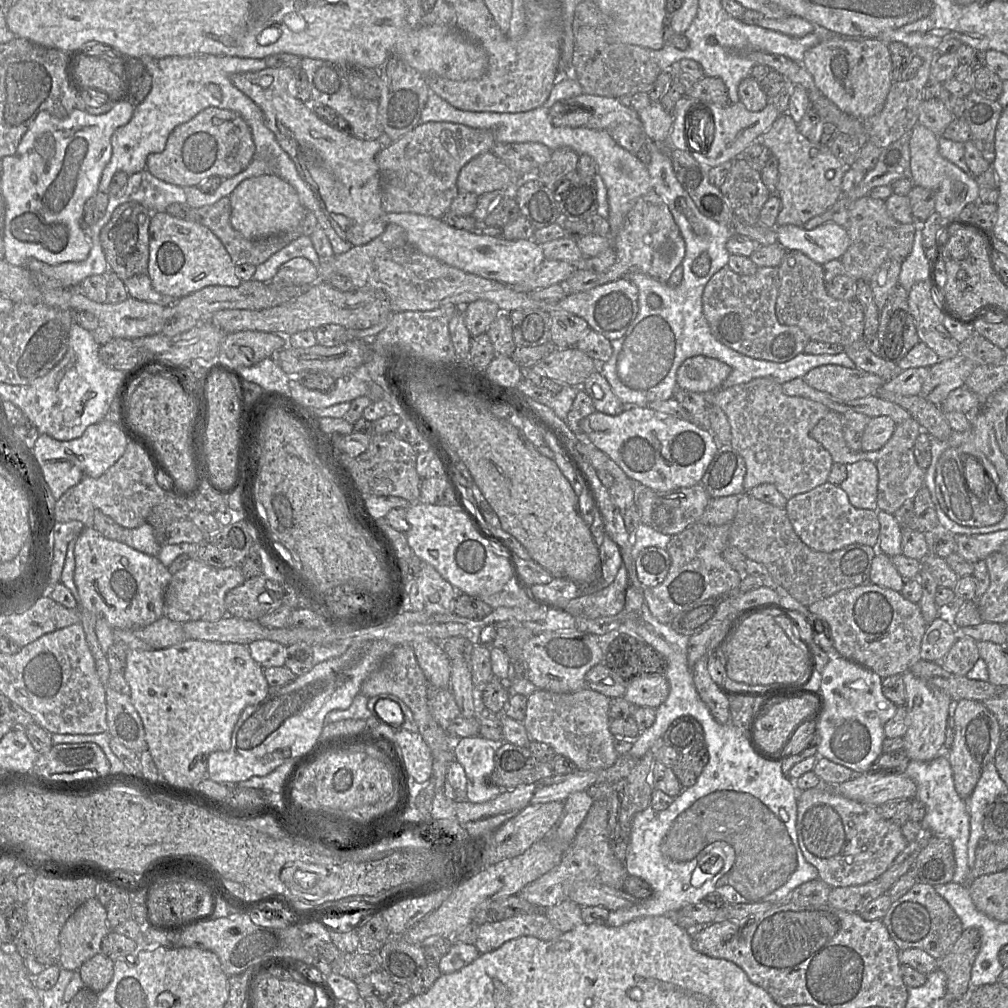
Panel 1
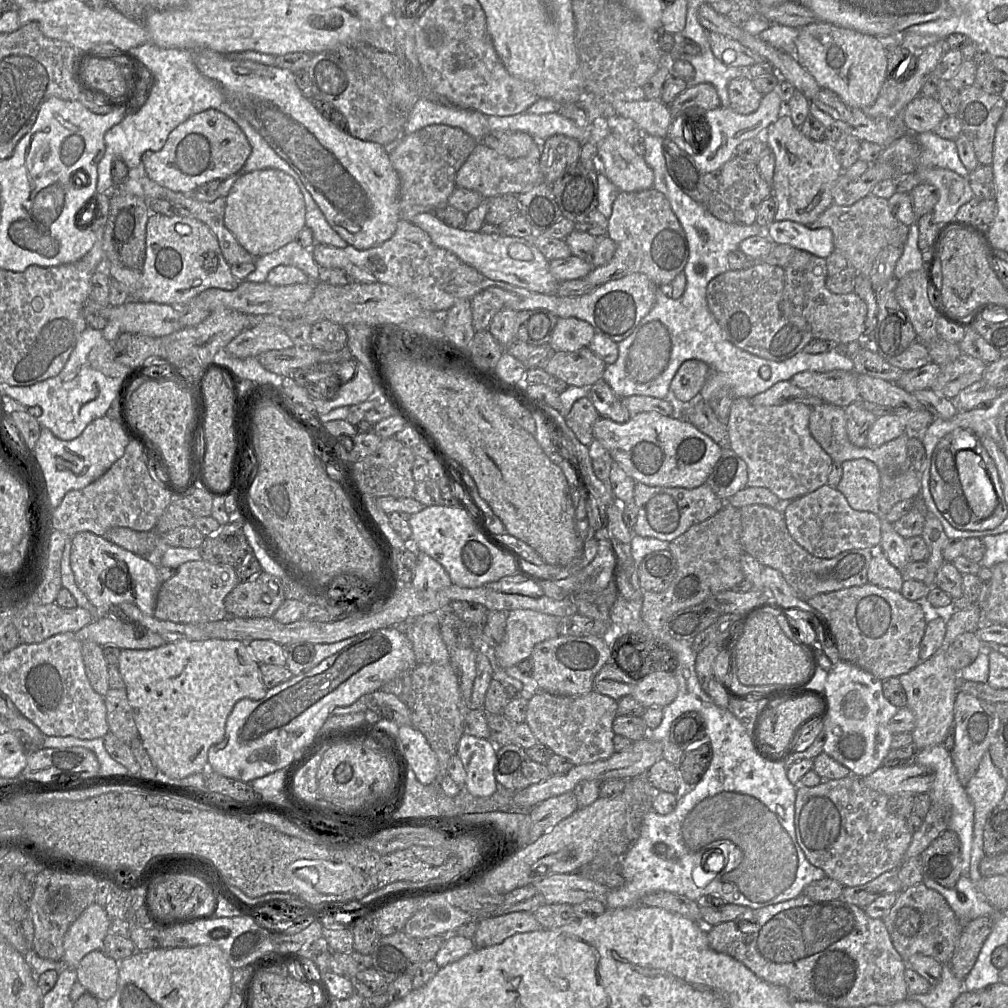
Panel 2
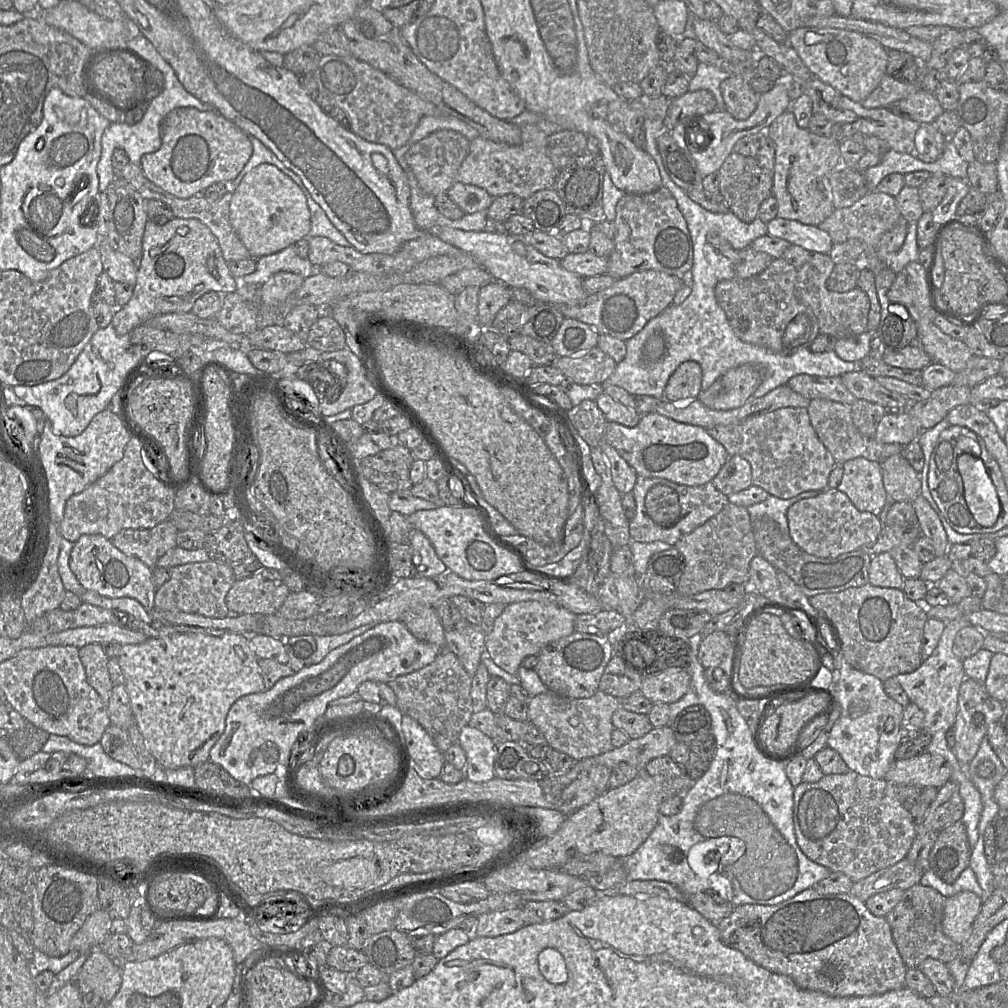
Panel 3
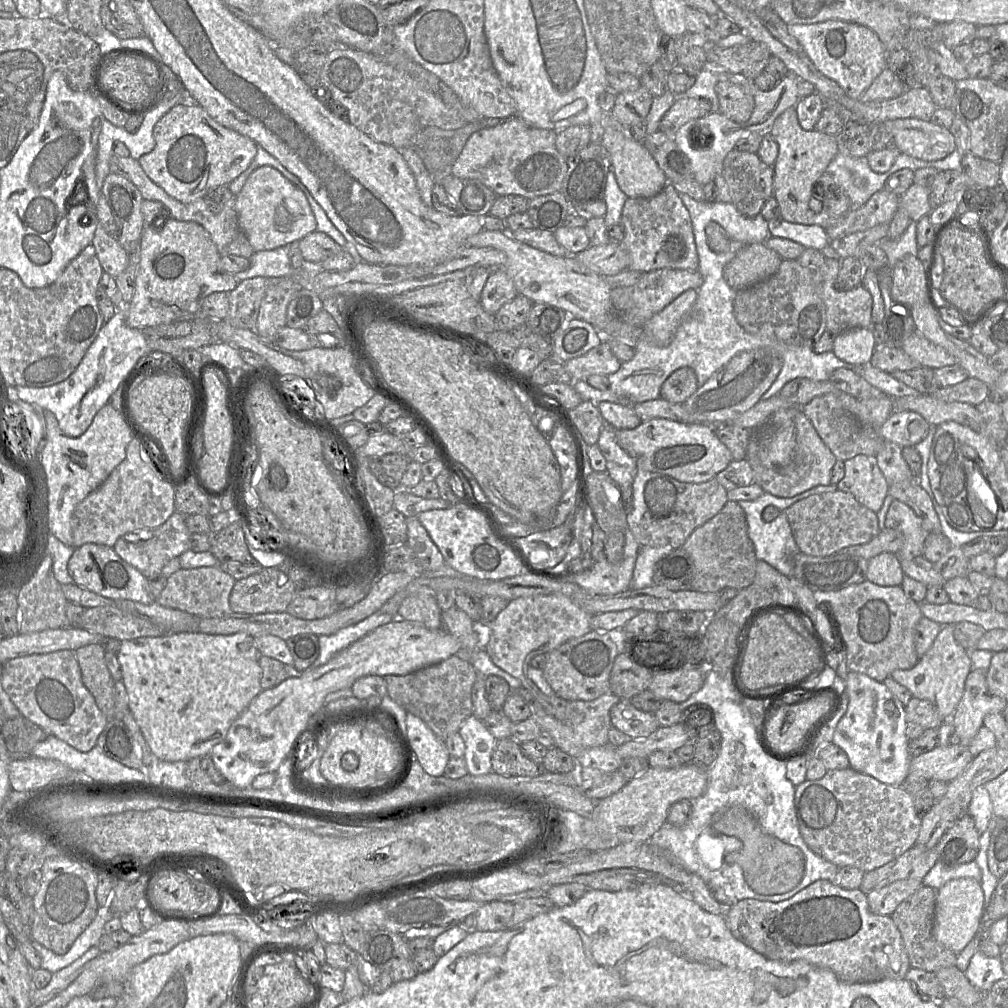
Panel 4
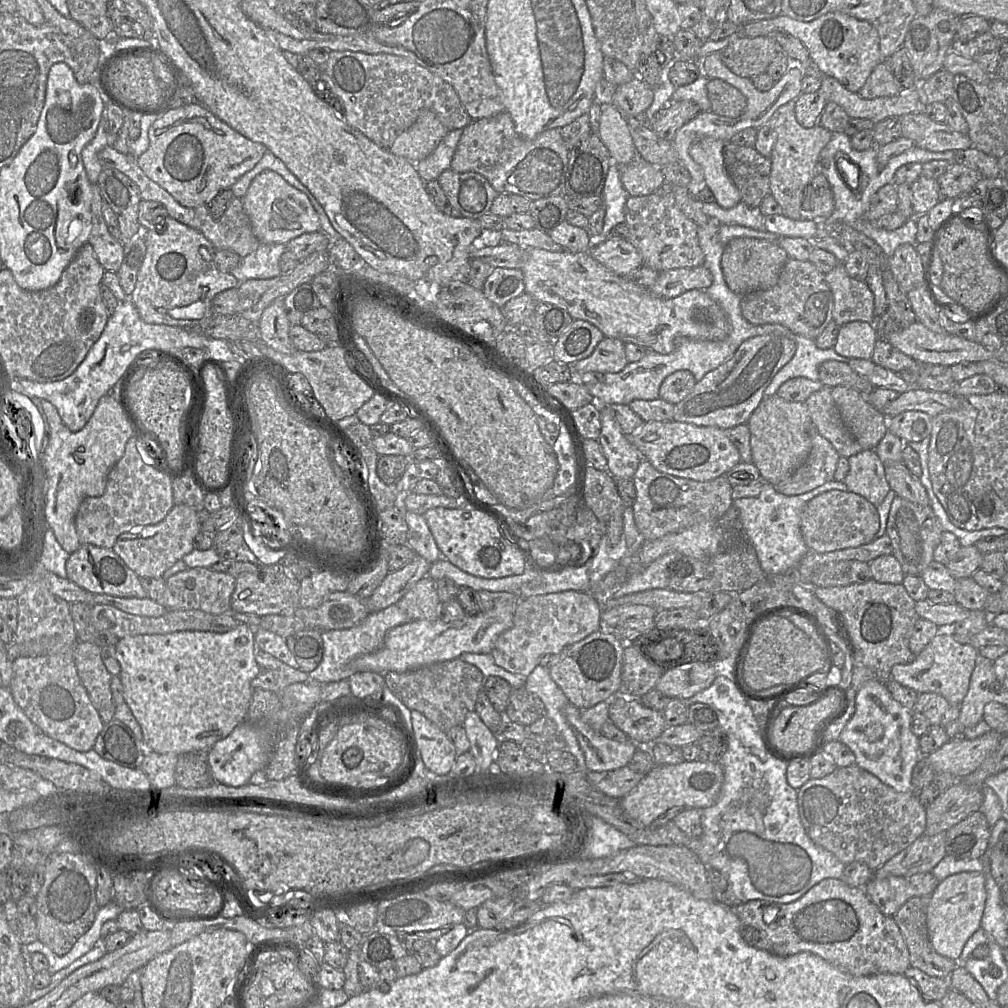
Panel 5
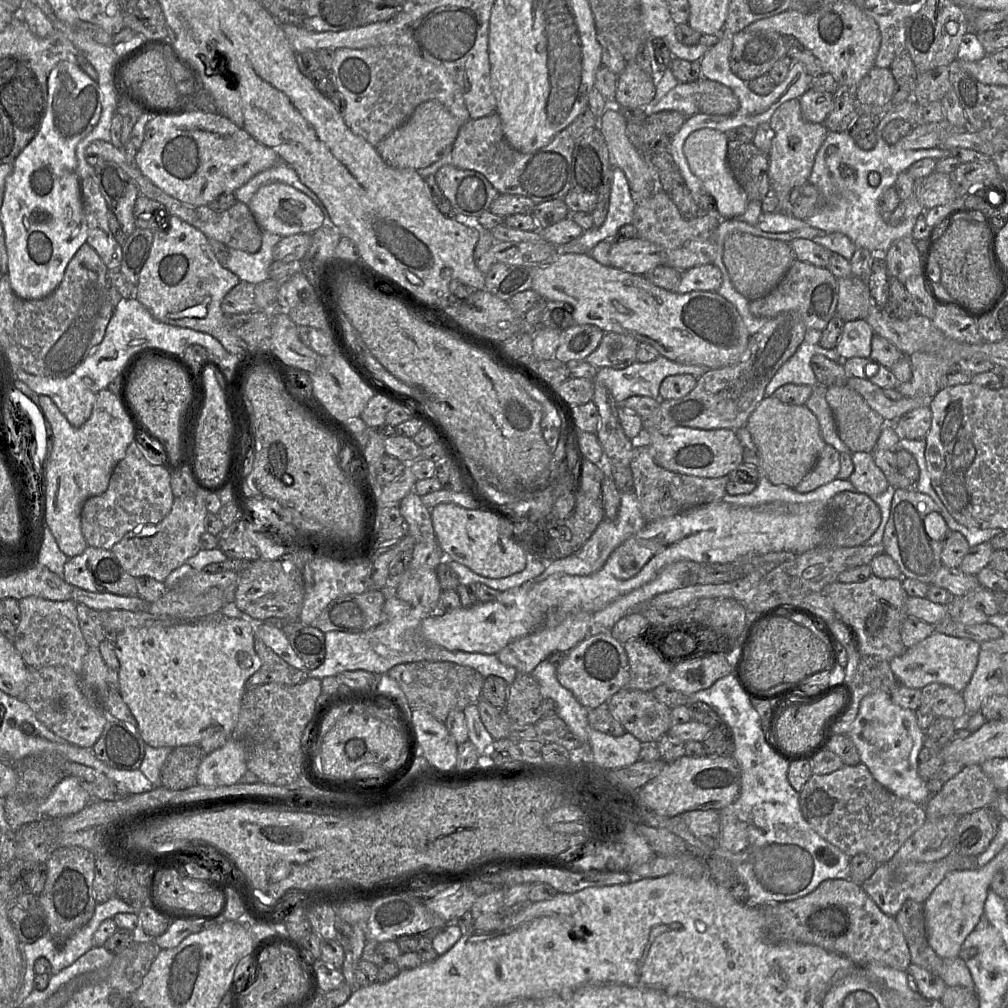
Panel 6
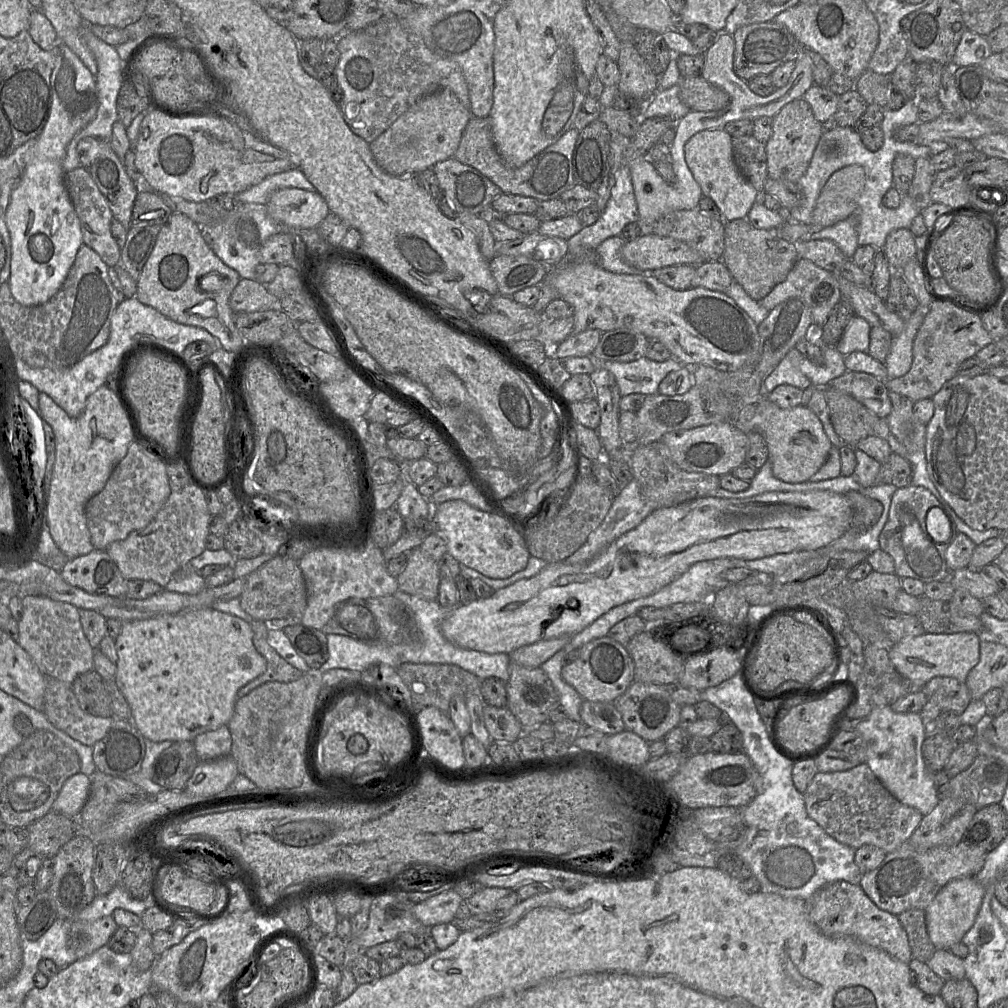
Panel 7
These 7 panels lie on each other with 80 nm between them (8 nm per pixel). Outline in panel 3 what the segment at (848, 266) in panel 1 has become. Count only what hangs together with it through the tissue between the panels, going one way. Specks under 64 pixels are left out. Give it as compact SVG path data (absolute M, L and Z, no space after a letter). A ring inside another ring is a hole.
M869 192L850 207L835 209L818 227L827 232L833 243L859 239L869 247L876 247L882 236L900 220L895 197L882 192Z

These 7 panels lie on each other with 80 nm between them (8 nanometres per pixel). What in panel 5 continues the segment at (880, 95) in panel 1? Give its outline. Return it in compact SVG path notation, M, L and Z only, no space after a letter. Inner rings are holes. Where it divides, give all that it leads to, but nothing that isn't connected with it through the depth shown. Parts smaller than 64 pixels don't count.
M827 13L810 22L779 15L772 19L749 22L740 27L739 34L754 38L776 32L785 32L798 38L820 71L835 78L847 90L855 93L858 93L875 67L881 63L880 39L876 28L867 21L846 14Z

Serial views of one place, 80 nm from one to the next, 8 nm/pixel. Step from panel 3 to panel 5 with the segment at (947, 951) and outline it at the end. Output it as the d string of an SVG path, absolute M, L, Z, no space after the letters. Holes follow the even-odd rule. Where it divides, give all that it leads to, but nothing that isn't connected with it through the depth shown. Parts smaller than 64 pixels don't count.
M913 897L906 901L892 918L897 923L908 946L910 955L910 966L923 971L929 976L948 979L957 961L938 954L933 948L927 929L927 911L930 897Z

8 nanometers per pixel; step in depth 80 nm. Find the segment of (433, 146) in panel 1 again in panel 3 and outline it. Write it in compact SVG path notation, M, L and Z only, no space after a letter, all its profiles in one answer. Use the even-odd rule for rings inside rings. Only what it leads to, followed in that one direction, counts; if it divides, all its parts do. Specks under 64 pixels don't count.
M438 130L412 144L406 153L406 161L419 187L434 197L446 193L457 180L458 170L469 151L470 140L453 130Z

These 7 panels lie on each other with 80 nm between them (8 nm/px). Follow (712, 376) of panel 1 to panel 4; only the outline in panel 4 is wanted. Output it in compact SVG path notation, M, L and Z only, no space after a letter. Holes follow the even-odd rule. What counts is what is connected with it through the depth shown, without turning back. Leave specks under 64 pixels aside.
M681 367L664 381L660 397L674 404L683 404L698 387L694 370L690 367Z

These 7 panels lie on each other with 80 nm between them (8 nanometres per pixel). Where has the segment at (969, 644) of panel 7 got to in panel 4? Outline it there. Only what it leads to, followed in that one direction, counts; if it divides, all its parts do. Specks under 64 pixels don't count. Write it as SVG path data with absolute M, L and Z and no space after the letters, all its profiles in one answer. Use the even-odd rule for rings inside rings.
M955 624L944 625L931 648L909 670L895 670L890 677L906 687L914 698L933 703L944 721L950 721L964 693L965 681L972 670L969 651L954 638Z

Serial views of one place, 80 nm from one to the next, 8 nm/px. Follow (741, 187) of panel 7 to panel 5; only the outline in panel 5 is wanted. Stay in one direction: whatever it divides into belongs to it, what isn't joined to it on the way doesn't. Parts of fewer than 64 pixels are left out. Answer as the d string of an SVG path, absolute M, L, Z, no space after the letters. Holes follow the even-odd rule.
M696 137L689 154L704 172L704 184L713 192L716 202L723 208L732 208L740 201L740 193L729 177L723 160L726 142L713 137Z

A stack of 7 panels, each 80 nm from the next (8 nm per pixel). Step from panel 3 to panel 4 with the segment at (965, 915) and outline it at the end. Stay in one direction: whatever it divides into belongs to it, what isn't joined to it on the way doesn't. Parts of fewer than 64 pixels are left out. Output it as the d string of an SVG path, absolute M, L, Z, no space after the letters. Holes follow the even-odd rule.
M957 878L948 881L937 890L934 937L946 948L959 954L975 936L981 933L984 908L984 892L979 881L973 878Z

